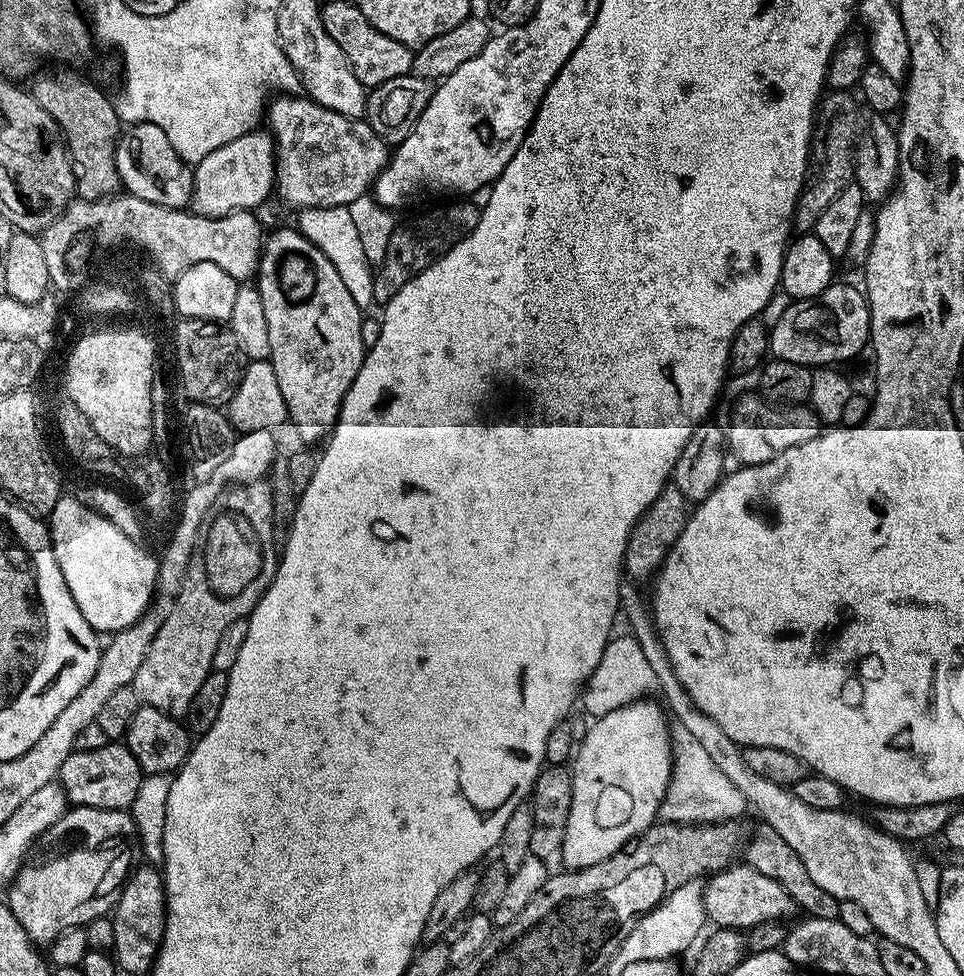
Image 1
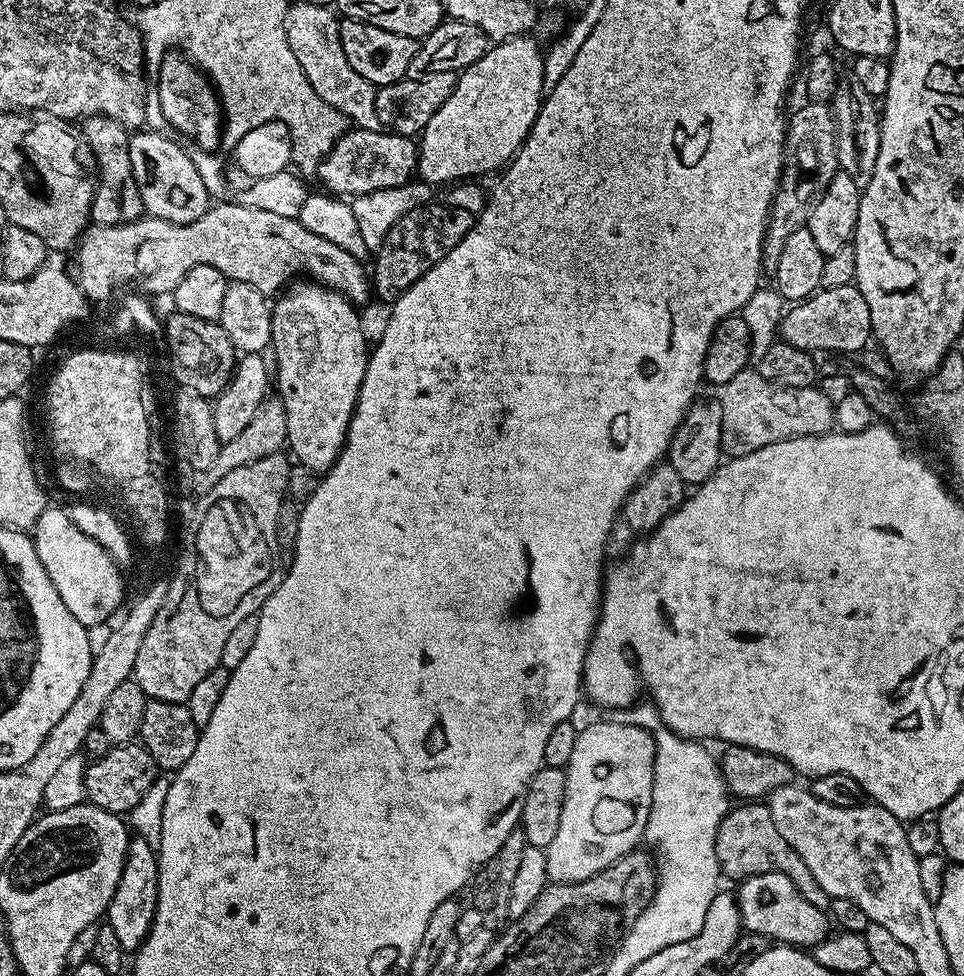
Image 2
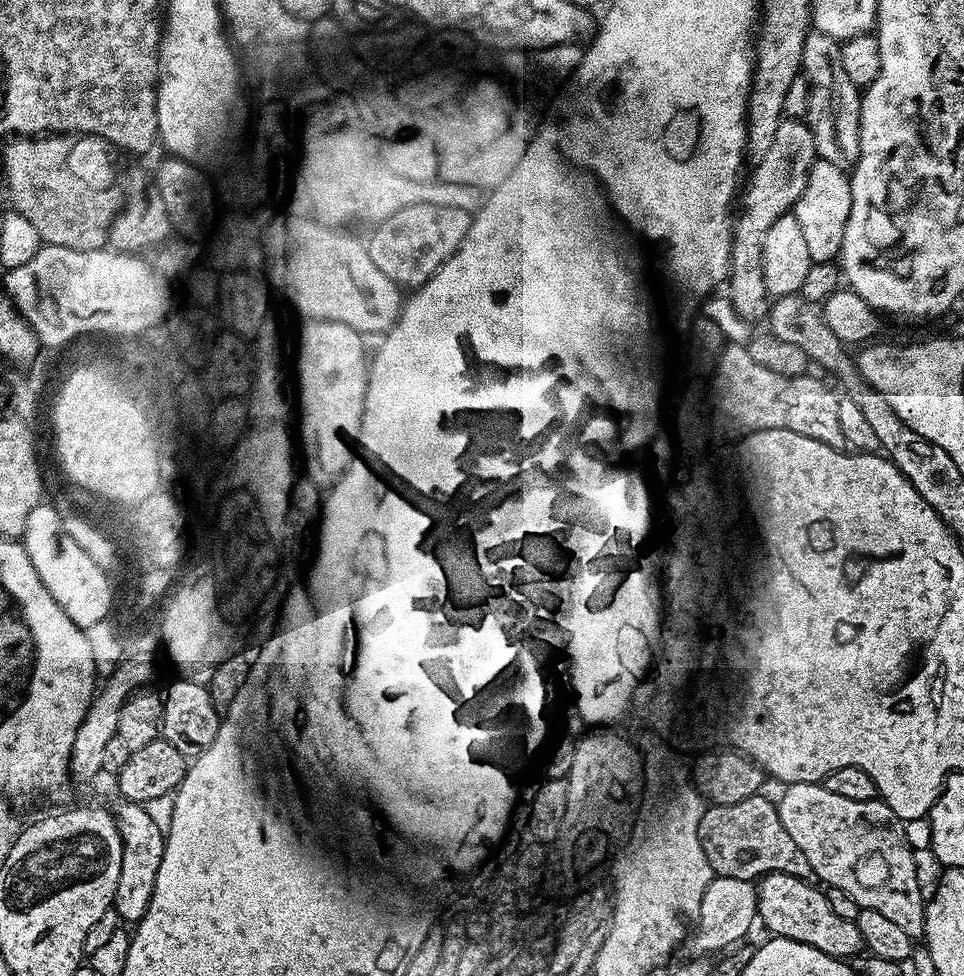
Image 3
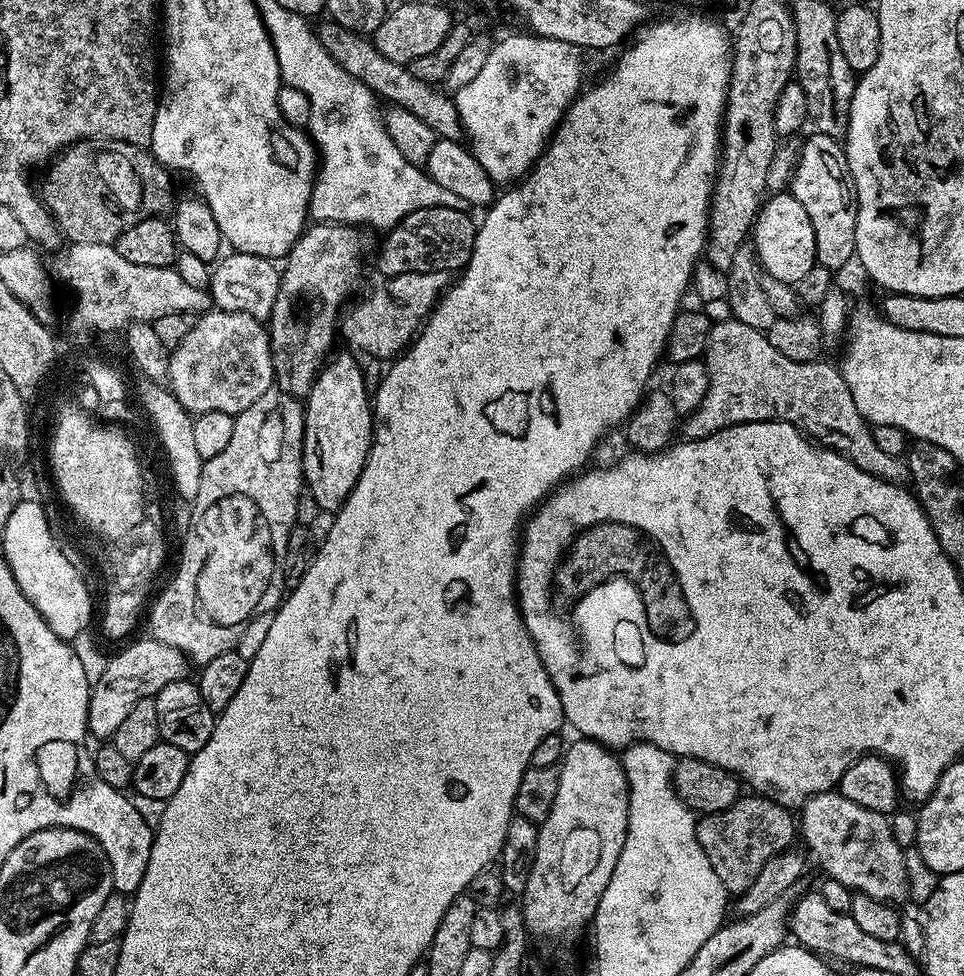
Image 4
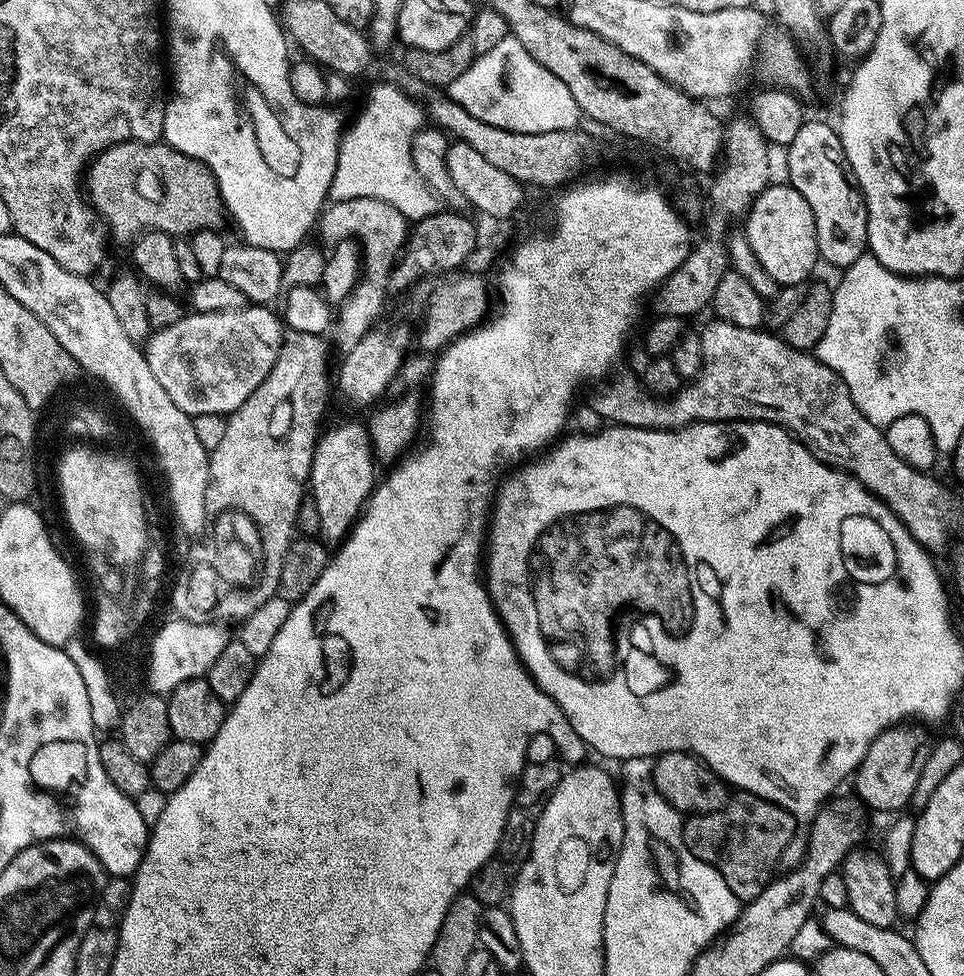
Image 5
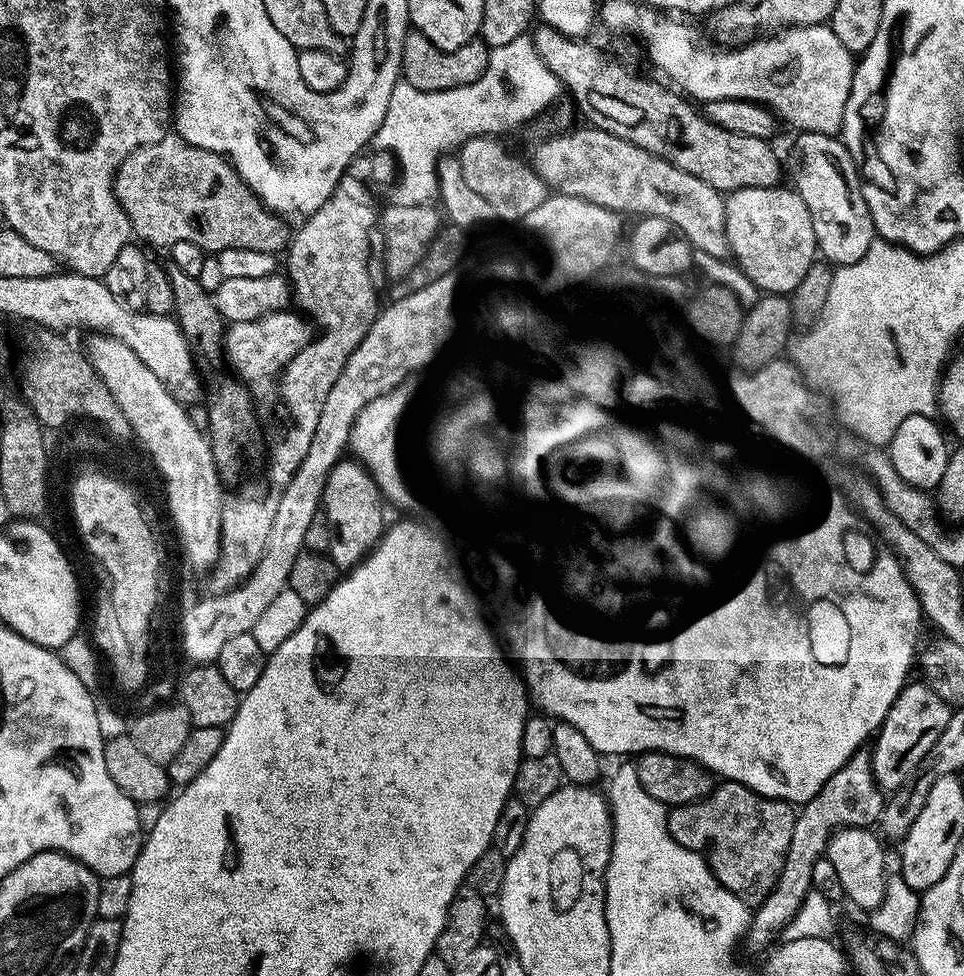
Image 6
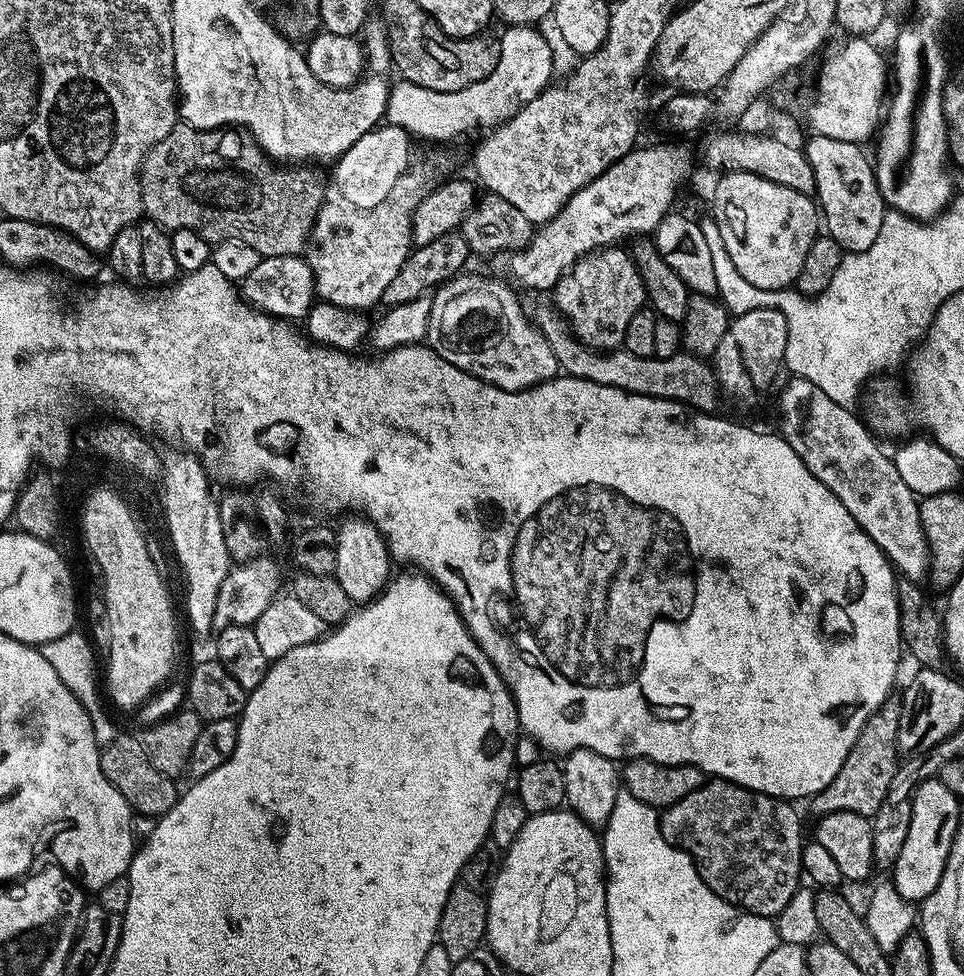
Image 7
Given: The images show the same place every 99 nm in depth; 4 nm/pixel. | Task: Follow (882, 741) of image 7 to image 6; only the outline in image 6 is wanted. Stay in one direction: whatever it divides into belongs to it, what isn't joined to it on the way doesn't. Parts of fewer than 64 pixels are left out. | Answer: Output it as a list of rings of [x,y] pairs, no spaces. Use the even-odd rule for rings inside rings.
[[[864,750],[858,751],[848,759],[846,766],[842,766],[842,770],[838,770],[838,774],[828,779],[815,798],[799,809],[782,874],[772,893],[751,913],[746,944],[763,953],[783,933],[784,927],[794,918],[803,899],[812,890],[814,866],[827,853],[830,838],[839,828],[872,828],[885,810],[886,796],[872,773],[871,755]]]

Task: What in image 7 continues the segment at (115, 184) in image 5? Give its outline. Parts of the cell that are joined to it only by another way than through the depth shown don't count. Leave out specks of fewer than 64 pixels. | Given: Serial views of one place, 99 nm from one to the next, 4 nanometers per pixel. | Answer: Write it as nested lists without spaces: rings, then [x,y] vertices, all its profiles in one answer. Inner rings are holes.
[[[183,122],[177,123],[176,127],[162,138],[146,155],[140,164],[140,197],[144,207],[143,215],[152,220],[160,228],[167,230],[169,233],[178,230],[194,230],[202,238],[206,238],[209,244],[215,246],[221,244],[223,240],[237,240],[246,242],[246,246],[254,246],[258,254],[263,258],[266,256],[298,256],[307,249],[308,236],[312,233],[312,227],[316,221],[318,210],[324,201],[325,181],[320,181],[320,176],[315,172],[312,166],[281,166],[279,163],[269,160],[265,152],[262,151],[256,141],[243,130],[235,128],[214,128],[210,132],[203,132],[200,128],[191,128],[189,124]]]

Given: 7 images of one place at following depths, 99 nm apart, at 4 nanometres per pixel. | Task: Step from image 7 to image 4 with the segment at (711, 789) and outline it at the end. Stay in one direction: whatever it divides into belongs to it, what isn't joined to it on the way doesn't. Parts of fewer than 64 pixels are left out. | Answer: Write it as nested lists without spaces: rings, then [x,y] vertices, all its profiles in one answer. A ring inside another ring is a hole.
[[[744,794],[726,810],[709,812],[701,815],[696,822],[696,837],[710,858],[710,866],[714,866],[714,874],[724,884],[730,894],[739,894],[748,889],[762,874],[762,866],[770,862],[770,858],[779,856],[793,847],[792,839],[797,839],[798,824],[793,813],[759,794]]]

